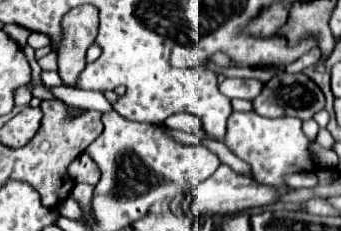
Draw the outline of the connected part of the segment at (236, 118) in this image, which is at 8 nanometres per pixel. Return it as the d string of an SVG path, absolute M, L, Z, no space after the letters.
M233 112L227 124L227 146L231 146L241 160L253 166L253 176L259 184L271 188L287 186L285 176L289 174L319 170L319 164L313 162L313 154L309 154L309 138L303 134L299 118L281 116L271 120L255 112Z

